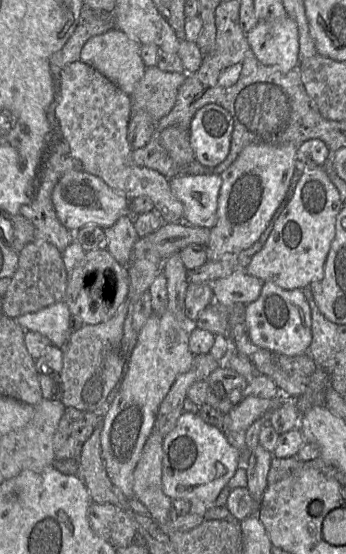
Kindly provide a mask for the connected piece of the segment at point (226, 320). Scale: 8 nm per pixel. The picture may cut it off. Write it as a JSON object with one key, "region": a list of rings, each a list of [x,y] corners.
{"region":[[[214,301],[194,322],[194,327],[207,330],[214,335],[229,335],[232,326],[242,326],[246,329],[246,306],[236,303],[223,308]]]}

